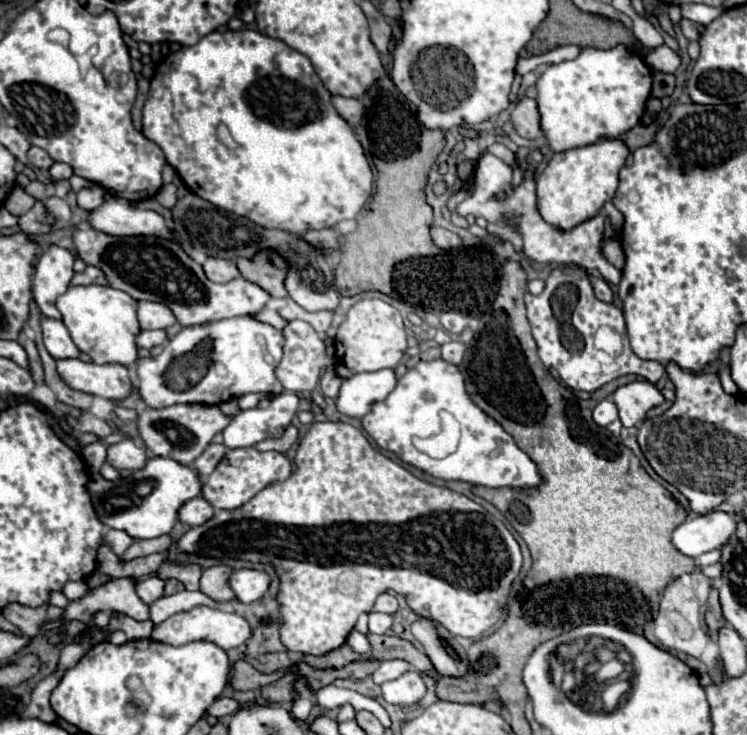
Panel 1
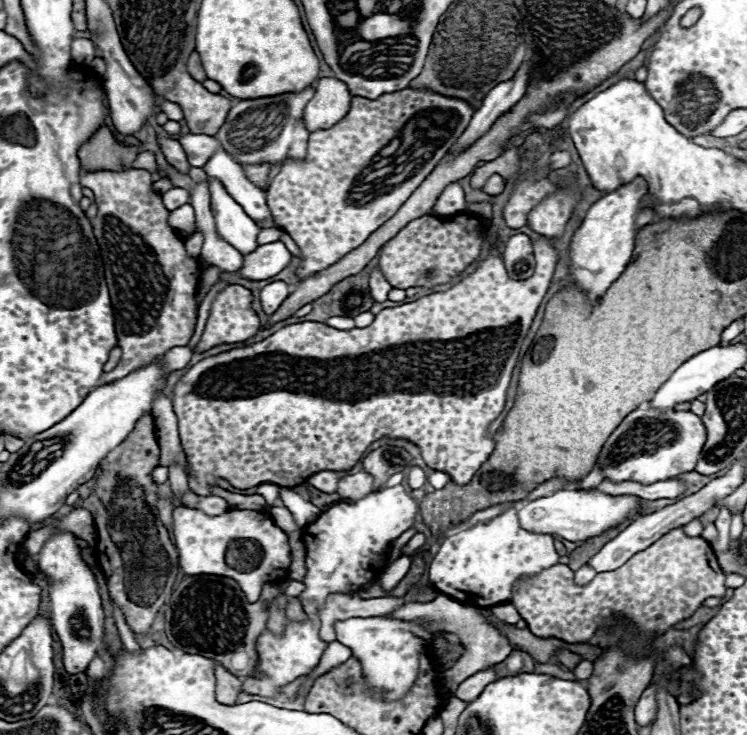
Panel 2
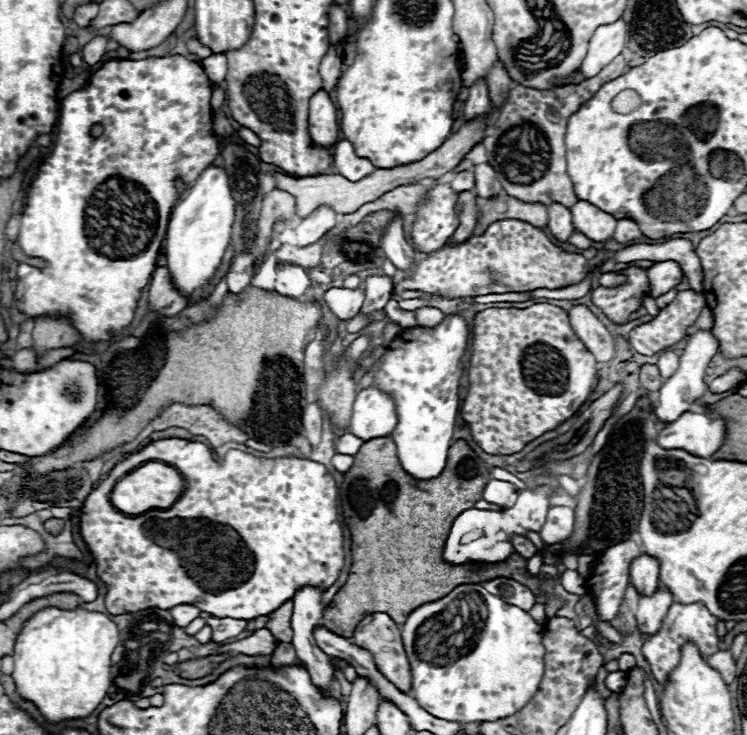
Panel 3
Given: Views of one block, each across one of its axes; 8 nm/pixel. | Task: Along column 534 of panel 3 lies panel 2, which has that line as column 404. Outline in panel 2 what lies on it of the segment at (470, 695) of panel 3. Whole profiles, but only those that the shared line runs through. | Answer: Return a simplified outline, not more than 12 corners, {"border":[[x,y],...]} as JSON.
{"border":[[384,616],[334,622],[364,678],[402,698],[434,634]]}

